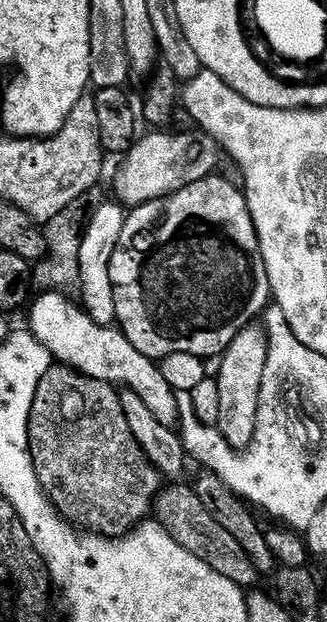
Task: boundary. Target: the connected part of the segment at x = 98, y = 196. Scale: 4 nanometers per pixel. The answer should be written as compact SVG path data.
M97 188L82 192L78 200L70 200L58 216L54 216L48 222L43 223L44 249L46 253L35 263L32 272L32 281L44 292L63 292L72 296L77 293L80 284L80 253L82 252L82 240L84 230L88 227L88 221L94 216L94 212L103 206L106 195L103 189Z

